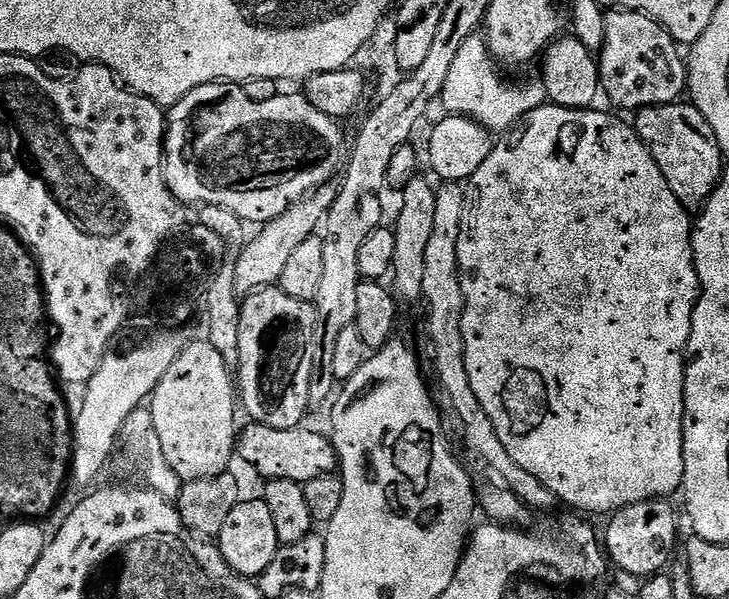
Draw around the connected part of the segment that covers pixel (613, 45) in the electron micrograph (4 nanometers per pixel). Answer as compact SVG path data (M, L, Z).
M609 11L606 15L606 42L598 53L600 86L609 94L617 109L639 110L659 104L675 104L685 95L688 82L688 66L679 51L681 49L672 35L645 12Z

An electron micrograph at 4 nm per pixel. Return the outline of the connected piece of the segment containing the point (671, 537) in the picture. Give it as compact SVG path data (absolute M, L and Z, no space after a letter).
M667 499L647 500L621 508L611 517L608 529L602 532L602 544L606 556L628 576L647 578L663 573L676 552L676 535L680 524L676 521L676 512L668 505Z

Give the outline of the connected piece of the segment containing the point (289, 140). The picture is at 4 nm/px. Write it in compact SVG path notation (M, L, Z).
M239 83L203 84L167 109L164 177L168 189L185 206L226 206L249 225L263 226L323 184L337 179L346 160L346 140L344 144L340 127L322 110L314 110L303 94L279 94L269 101L256 102L246 96Z

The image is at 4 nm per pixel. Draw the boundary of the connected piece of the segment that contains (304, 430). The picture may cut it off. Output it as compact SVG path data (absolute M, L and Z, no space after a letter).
M248 422L239 429L238 432L238 456L245 460L258 475L264 476L265 481L277 480L278 478L290 478L290 482L305 484L319 476L326 476L335 473L338 468L336 451L332 445L331 439L320 432L311 432L308 426L291 428L290 430L278 430L265 424Z

